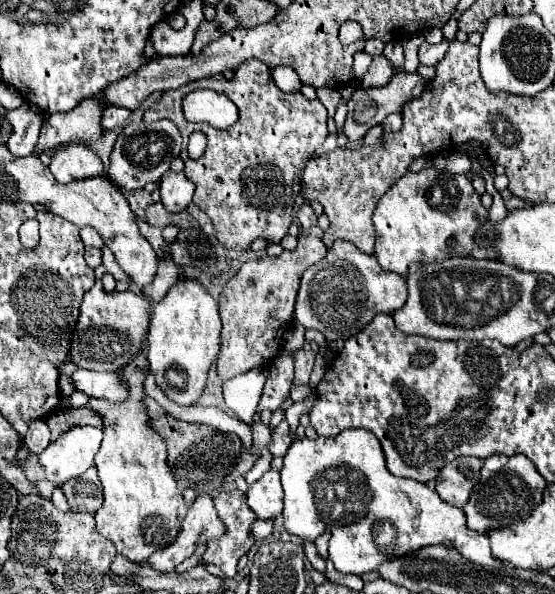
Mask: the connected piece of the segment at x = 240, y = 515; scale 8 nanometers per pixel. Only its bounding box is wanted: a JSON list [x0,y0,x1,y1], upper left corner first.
[202,492,256,578]

